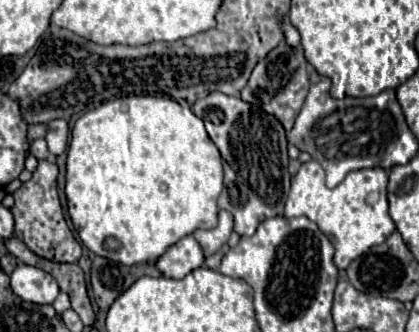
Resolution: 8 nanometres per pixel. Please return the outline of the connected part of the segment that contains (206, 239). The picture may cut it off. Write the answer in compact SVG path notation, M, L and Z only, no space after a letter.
M220 211L220 213L218 213L218 225L216 225L214 229L210 229L210 231L198 229L198 231L194 231L192 235L194 235L196 241L200 243L204 255L208 257L208 255L214 255L214 253L228 241L232 229L234 229L232 215L230 215L228 211Z

